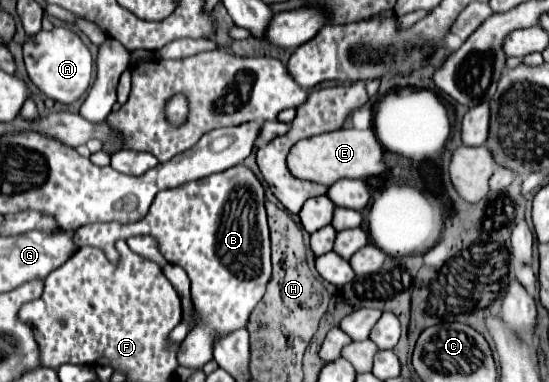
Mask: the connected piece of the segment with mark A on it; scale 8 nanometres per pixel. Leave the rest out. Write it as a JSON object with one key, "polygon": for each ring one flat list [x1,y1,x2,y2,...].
{"polygon":[[55,27,53,31,39,31,35,37,27,37,23,43,23,57,27,65,27,75,33,85,47,97,59,103,77,101,91,85,93,59,83,41,65,27]]}

